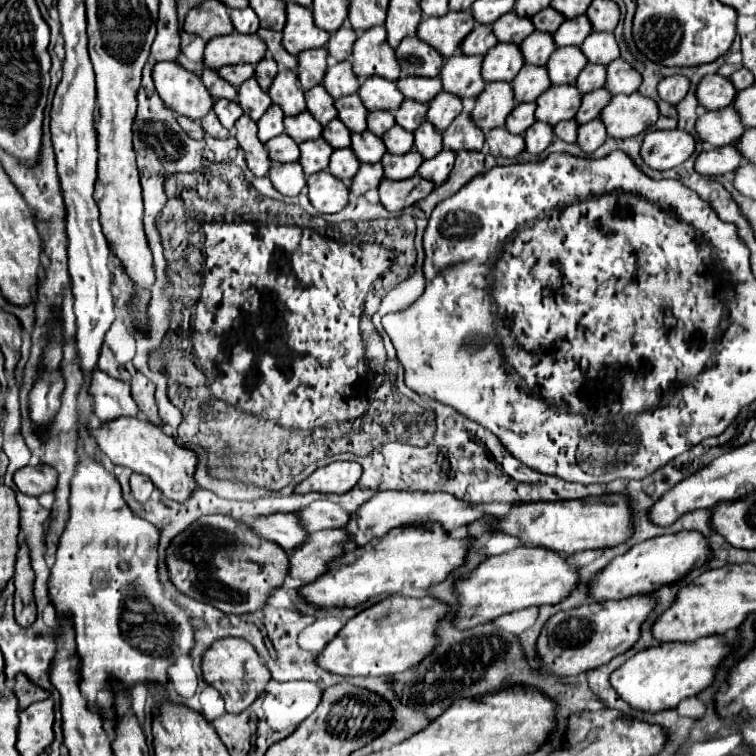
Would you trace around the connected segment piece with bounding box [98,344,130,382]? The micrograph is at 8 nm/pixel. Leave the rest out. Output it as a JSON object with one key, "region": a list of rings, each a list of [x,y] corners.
{"region":[[[104,344],[104,348],[100,350],[100,360],[98,360],[98,368],[102,370],[102,372],[106,372],[108,376],[112,376],[112,378],[118,378],[118,380],[124,380],[124,382],[128,382],[130,380],[130,374],[128,374],[128,370],[116,360],[116,356],[114,356],[114,352]]]}

